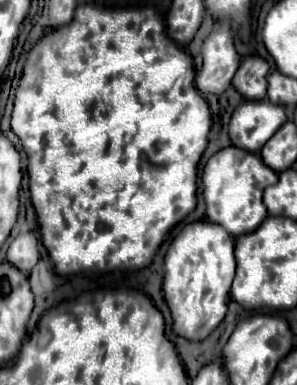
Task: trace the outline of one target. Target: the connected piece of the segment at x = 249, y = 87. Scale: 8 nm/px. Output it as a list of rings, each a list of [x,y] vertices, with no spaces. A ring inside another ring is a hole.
[[[247,57],[233,77],[233,87],[245,99],[265,99],[267,75],[269,75],[269,65],[265,59]]]

